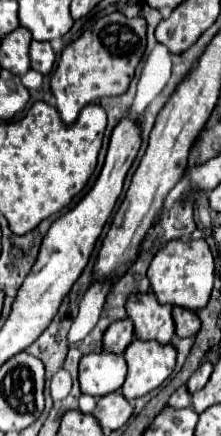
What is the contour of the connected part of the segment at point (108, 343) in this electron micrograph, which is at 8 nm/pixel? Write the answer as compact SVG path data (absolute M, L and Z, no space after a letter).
M130 318L116 320L104 332L104 350L114 352L114 354L124 354L126 346L132 342L132 338L134 338L132 320Z

